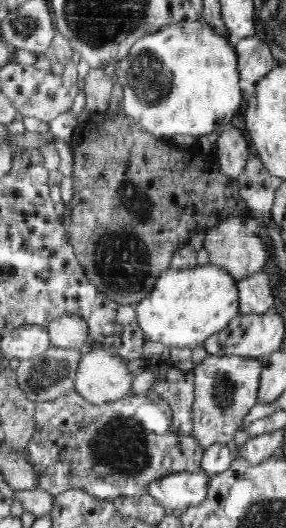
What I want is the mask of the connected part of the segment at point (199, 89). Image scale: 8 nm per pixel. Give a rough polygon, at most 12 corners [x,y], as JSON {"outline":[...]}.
{"outline":[[163,26],[118,64],[123,115],[199,137],[242,104],[235,48]]}

